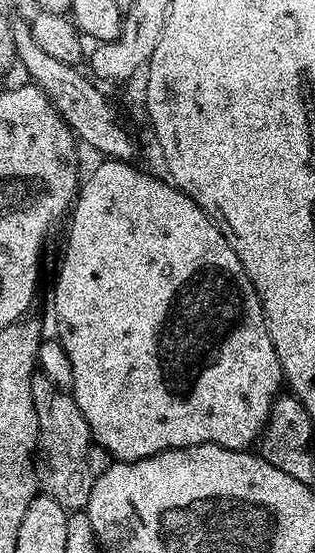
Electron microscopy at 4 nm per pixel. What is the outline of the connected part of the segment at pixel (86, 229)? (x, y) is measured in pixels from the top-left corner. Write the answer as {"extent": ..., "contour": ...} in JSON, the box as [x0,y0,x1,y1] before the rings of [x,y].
{"extent":[53,160,283,462],"contour":[[[101,160],[86,178],[84,175],[67,218],[69,235],[65,238],[65,255],[53,286],[53,314],[57,317],[56,337],[63,352],[67,352],[67,360],[71,360],[71,393],[75,404],[79,412],[83,412],[83,420],[87,420],[92,441],[107,448],[110,456],[119,462],[138,462],[164,450],[202,446],[208,442],[228,450],[249,450],[252,442],[254,445],[260,439],[273,402],[283,390],[279,356],[271,344],[271,332],[259,296],[239,256],[235,256],[231,244],[227,244],[221,227],[205,210],[168,181],[160,182],[135,167],[120,160]]]}

